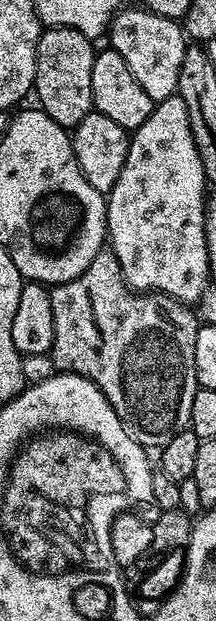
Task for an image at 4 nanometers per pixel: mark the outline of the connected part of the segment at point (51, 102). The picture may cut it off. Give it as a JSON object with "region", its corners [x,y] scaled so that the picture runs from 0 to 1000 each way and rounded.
{"region":[[[231,43],[176,64],[167,121],[153,148],[176,150],[171,167],[259,198],[338,205],[435,176],[426,159],[426,101],[444,84],[421,61],[370,56],[347,47]]]}

